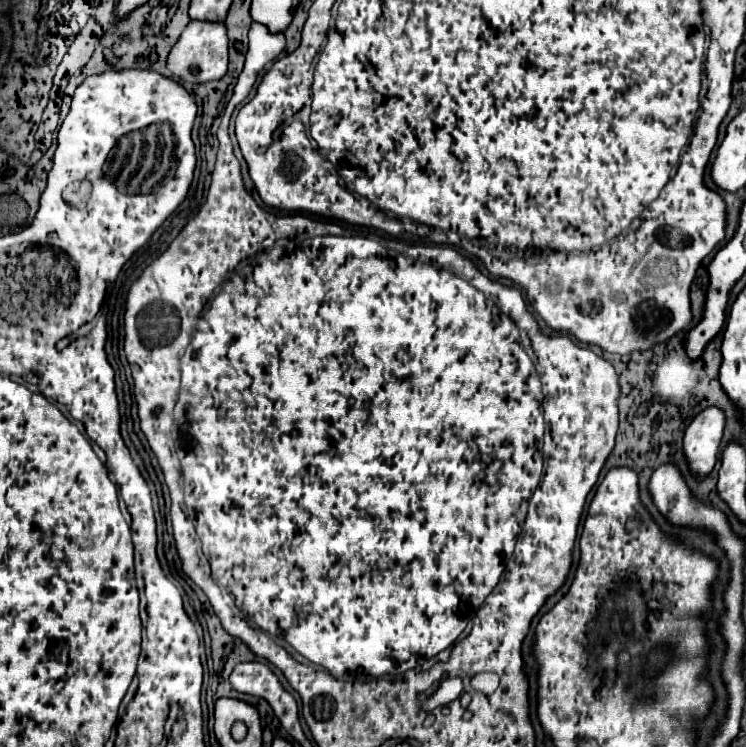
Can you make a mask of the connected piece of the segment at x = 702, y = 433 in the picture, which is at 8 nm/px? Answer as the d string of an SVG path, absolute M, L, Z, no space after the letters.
M708 406L686 428L684 452L692 472L704 478L716 464L722 434L726 426L726 414L718 406Z

